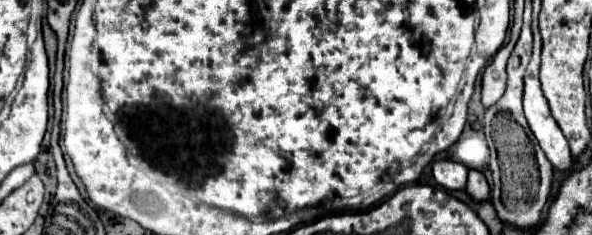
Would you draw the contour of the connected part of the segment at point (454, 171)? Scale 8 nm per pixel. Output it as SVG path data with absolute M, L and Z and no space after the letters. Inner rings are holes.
M455 160L433 162L433 178L447 190L463 190L467 182L467 166Z

